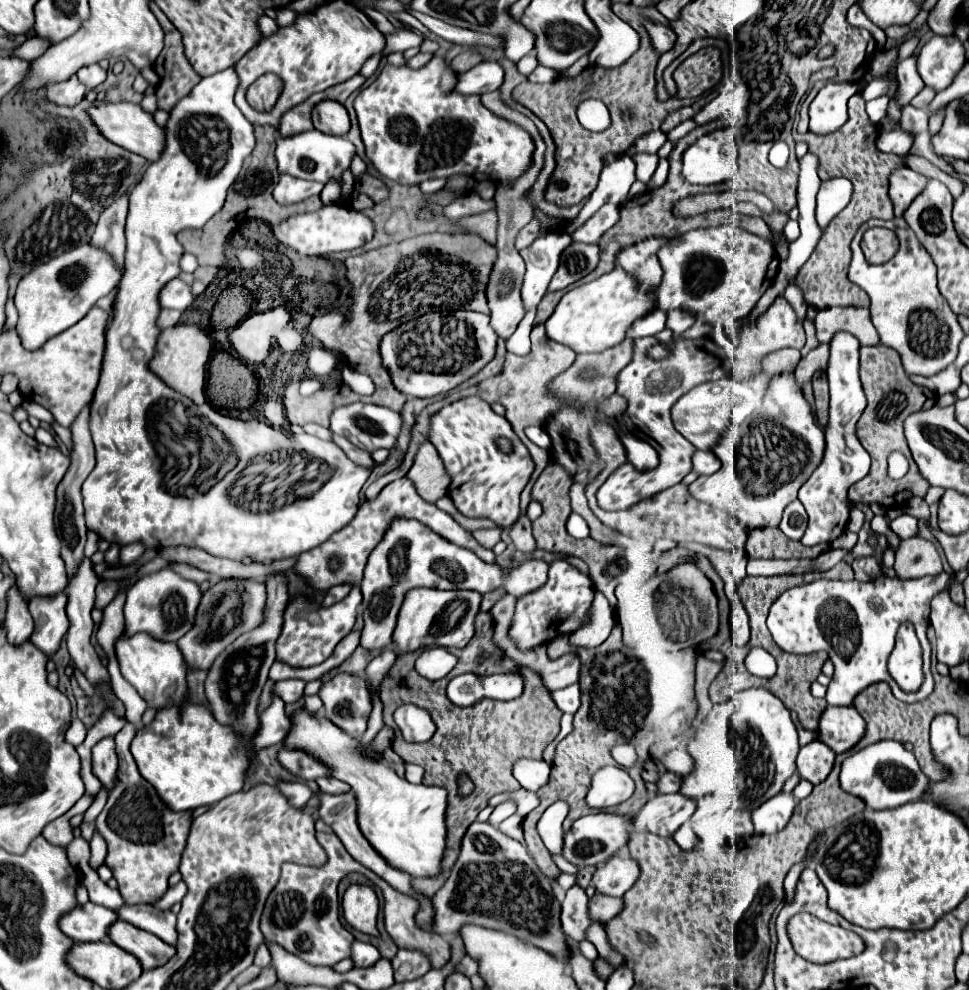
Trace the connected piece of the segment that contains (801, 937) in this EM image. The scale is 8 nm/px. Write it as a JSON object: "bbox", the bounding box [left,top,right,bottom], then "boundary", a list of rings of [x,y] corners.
{"bbox":[787,912,865,964],"boundary":[[[805,912],[797,914],[797,916],[793,916],[789,920],[787,934],[791,938],[791,944],[793,944],[795,952],[799,956],[803,956],[805,960],[815,962],[815,964],[829,964],[829,962],[835,962],[835,960],[851,958],[851,956],[857,956],[857,954],[861,954],[865,950],[863,938],[857,936],[855,932],[833,926],[833,924],[827,924],[827,922],[811,916],[811,914],[805,914]]]}

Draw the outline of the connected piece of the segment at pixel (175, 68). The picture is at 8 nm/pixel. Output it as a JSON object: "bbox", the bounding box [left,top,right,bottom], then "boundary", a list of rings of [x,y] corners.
{"bbox":[151,2,201,112],"boundary":[[[155,2],[151,4],[151,8],[165,32],[165,48],[153,64],[153,70],[159,76],[155,96],[157,96],[157,106],[169,112],[181,98],[189,94],[189,90],[199,82],[201,76],[197,76],[197,72],[191,68],[189,60],[183,54],[183,42],[179,30],[169,22],[169,18],[159,10]]]}

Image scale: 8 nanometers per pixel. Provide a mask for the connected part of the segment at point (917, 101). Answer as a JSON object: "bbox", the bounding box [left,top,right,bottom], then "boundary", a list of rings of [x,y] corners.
{"bbox":[911,86,937,108],"boundary":[[[925,86],[925,88],[911,100],[911,106],[915,106],[915,108],[927,108],[927,104],[935,98],[935,94],[937,94],[937,92],[933,92],[933,88],[927,88],[927,86]]]}

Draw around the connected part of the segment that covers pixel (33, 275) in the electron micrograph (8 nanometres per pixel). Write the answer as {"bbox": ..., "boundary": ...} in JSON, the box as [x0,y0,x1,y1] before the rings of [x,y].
{"bbox":[15,244,119,350],"boundary":[[[83,244],[75,250],[69,250],[47,264],[35,266],[29,274],[19,280],[15,292],[15,306],[19,310],[17,332],[27,350],[41,348],[49,338],[61,334],[69,326],[77,324],[95,302],[105,296],[119,282],[119,272],[109,260],[109,254]]]}

